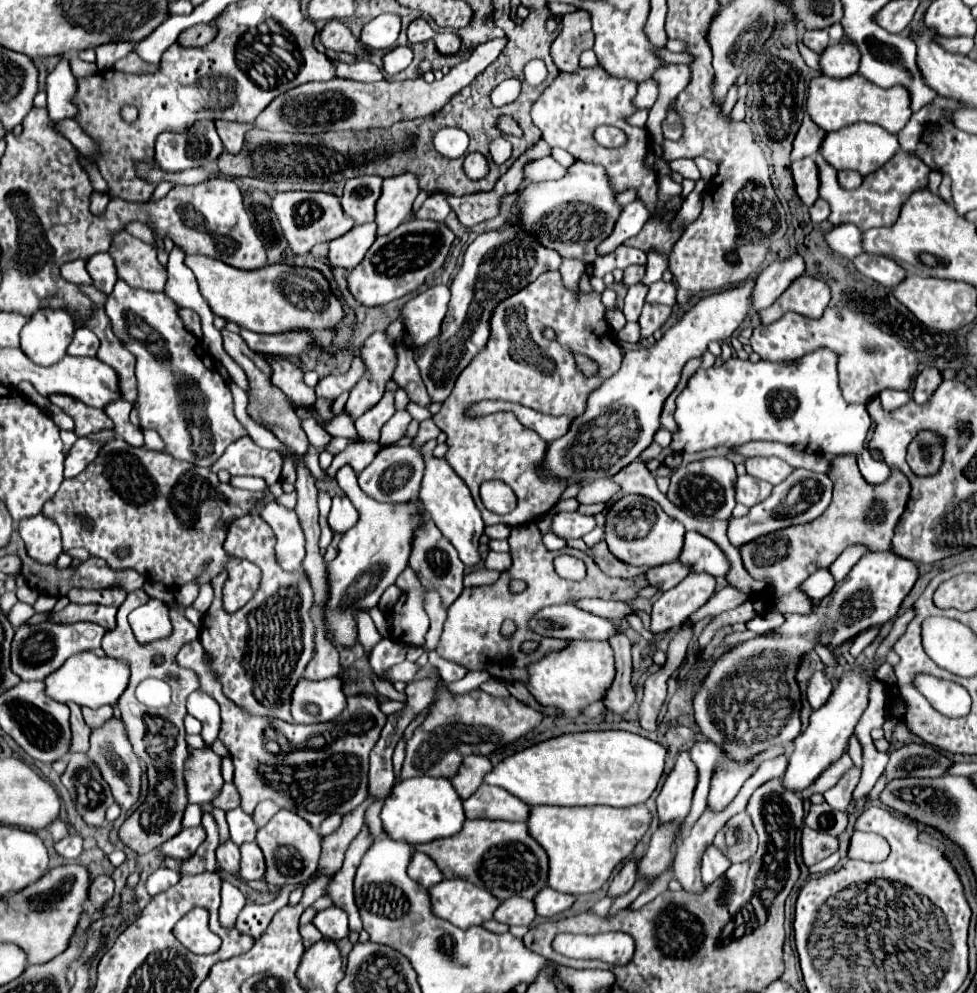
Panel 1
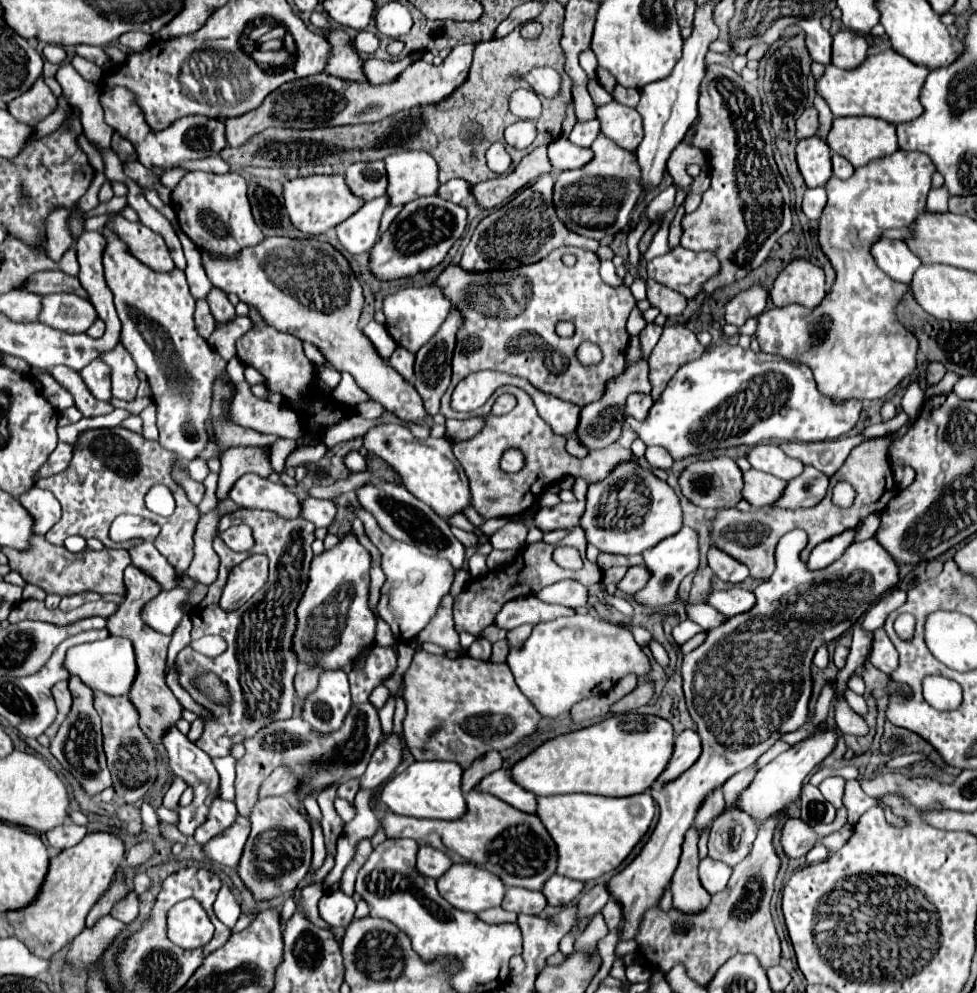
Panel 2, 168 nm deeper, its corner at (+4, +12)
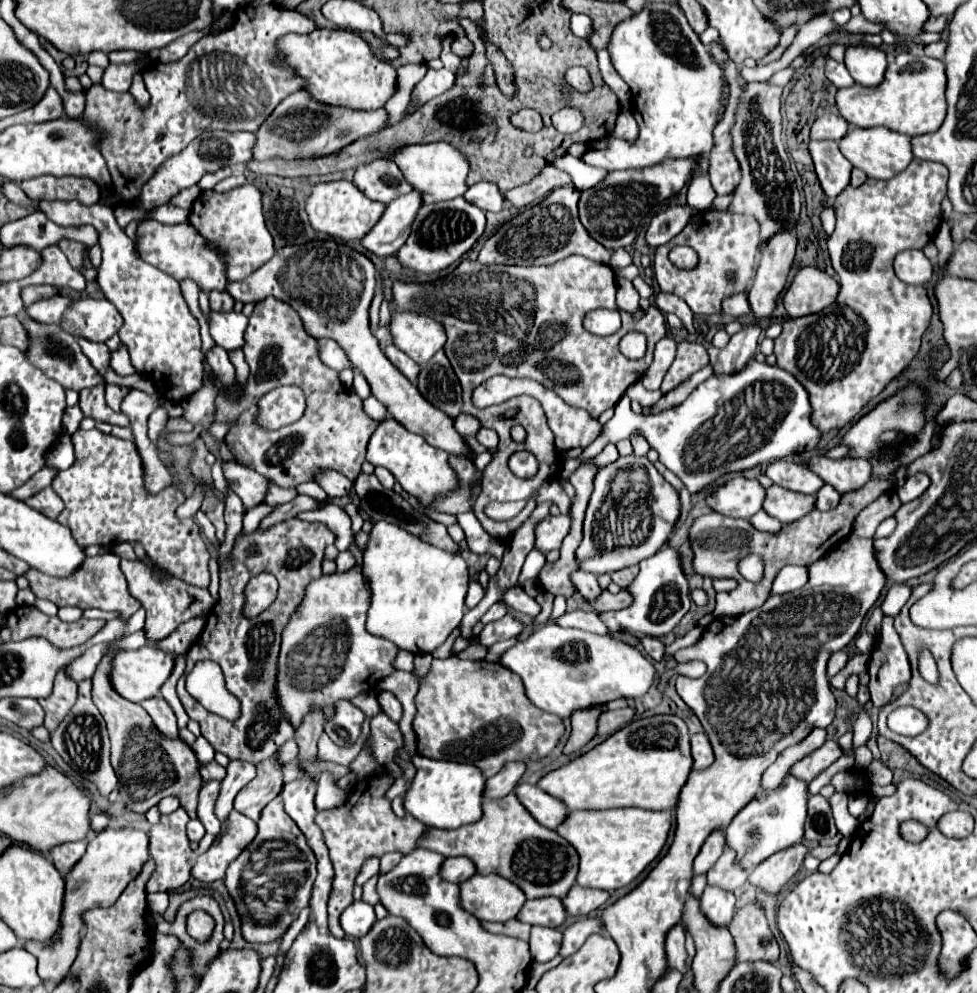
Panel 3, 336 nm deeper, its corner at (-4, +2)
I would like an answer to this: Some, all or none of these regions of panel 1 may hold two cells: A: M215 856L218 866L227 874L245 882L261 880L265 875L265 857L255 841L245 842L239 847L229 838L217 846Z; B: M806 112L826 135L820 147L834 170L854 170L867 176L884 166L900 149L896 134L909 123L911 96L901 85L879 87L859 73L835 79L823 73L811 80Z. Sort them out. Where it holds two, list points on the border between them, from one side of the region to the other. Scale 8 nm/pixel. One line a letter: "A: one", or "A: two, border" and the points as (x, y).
A: two, border (240, 847), (239, 862), (239, 877)
B: two, border (826, 133), (850, 123), (865, 121), (881, 125), (895, 135)

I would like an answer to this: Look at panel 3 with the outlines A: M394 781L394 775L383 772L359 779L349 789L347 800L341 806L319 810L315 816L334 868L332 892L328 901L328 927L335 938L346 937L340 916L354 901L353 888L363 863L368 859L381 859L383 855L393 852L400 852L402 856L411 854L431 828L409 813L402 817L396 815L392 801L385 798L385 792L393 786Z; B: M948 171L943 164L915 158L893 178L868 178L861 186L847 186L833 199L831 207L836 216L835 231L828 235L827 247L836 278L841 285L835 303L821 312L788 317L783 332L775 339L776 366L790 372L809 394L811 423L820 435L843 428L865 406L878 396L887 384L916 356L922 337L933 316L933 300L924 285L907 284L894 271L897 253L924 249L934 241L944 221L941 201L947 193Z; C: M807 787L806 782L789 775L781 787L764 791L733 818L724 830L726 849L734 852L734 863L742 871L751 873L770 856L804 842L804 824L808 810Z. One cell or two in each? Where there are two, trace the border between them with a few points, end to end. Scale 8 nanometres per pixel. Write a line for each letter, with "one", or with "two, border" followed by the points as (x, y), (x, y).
A: one
B: one
C: one

